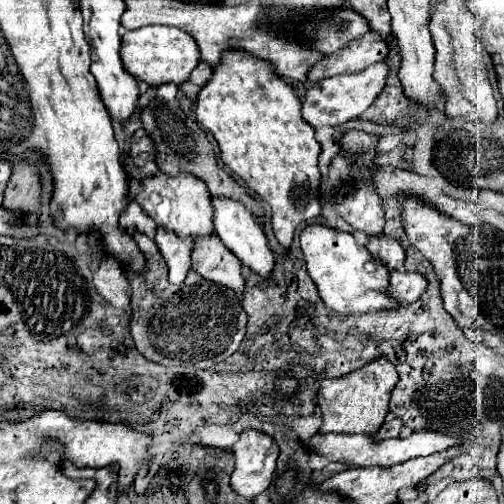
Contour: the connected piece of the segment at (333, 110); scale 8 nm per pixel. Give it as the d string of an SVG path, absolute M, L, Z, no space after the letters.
M377 62L361 72L343 72L311 84L303 100L303 118L313 128L321 128L321 126L339 126L351 118L361 116L375 102L379 92L385 88L387 74L389 66L385 62Z

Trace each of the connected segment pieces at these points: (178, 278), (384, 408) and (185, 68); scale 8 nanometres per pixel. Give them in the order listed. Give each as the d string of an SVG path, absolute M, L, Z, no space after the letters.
M159 226L155 242L157 242L159 250L163 252L163 258L167 260L171 284L181 284L185 280L187 272L191 270L193 240L175 236L175 232L169 232L169 230Z
M381 356L379 360L371 360L369 364L341 376L335 380L323 380L321 390L337 390L335 400L325 400L323 392L319 390L319 408L323 412L323 426L321 432L363 432L375 434L385 416L389 412L389 396L399 380L395 366Z
M143 26L137 30L129 30L121 40L121 58L125 68L137 78L147 82L149 86L161 86L167 82L183 84L193 68L199 64L201 54L197 42L187 32L173 26Z

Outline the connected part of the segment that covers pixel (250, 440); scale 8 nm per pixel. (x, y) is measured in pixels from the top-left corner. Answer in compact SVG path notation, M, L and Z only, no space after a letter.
M245 430L233 446L235 470L231 488L239 496L257 496L273 480L275 462L279 456L277 444L259 430Z

